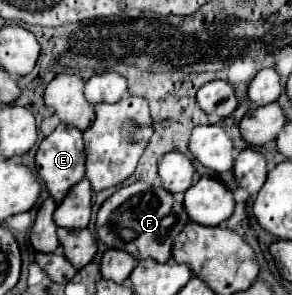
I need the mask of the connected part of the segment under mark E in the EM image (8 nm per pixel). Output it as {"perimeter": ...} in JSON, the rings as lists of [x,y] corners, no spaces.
{"perimeter":[[[58,124],[56,130],[46,136],[36,152],[36,170],[38,176],[44,180],[48,194],[54,198],[56,204],[60,204],[66,196],[66,192],[78,184],[84,178],[84,142],[82,142],[82,132],[68,126],[68,124]]]}

